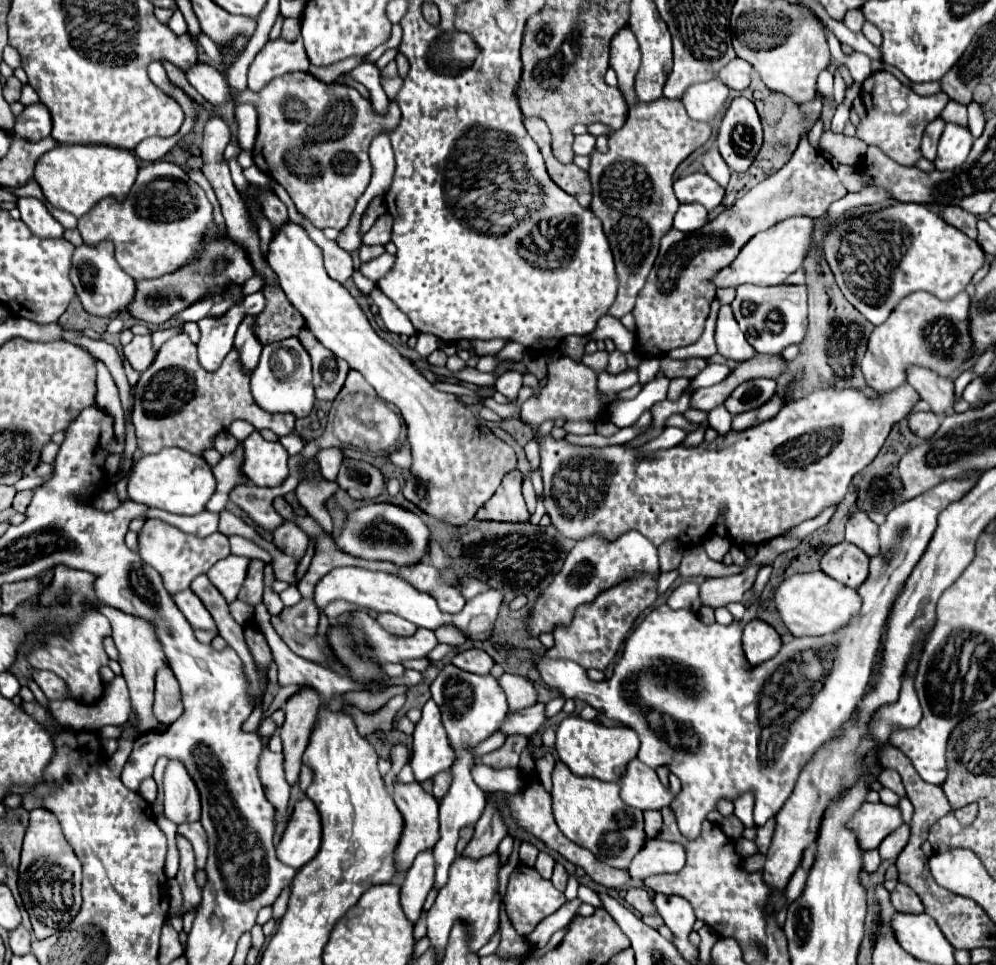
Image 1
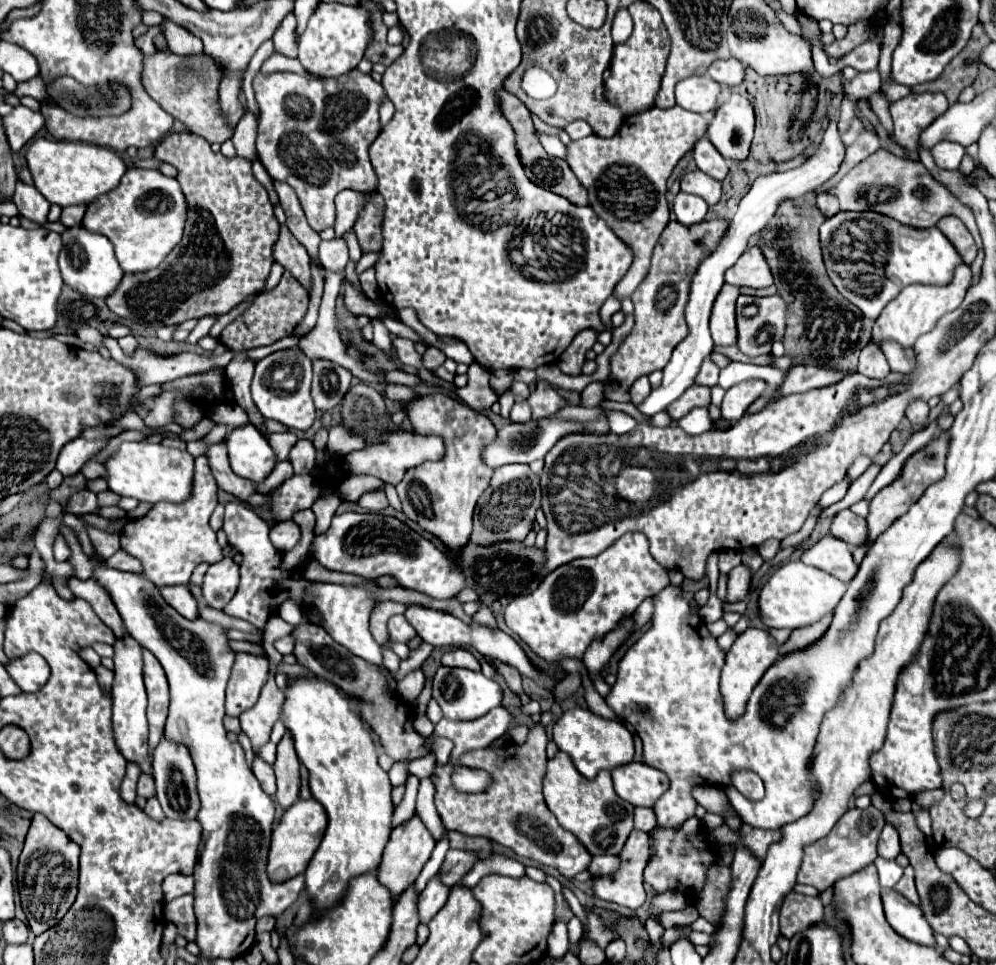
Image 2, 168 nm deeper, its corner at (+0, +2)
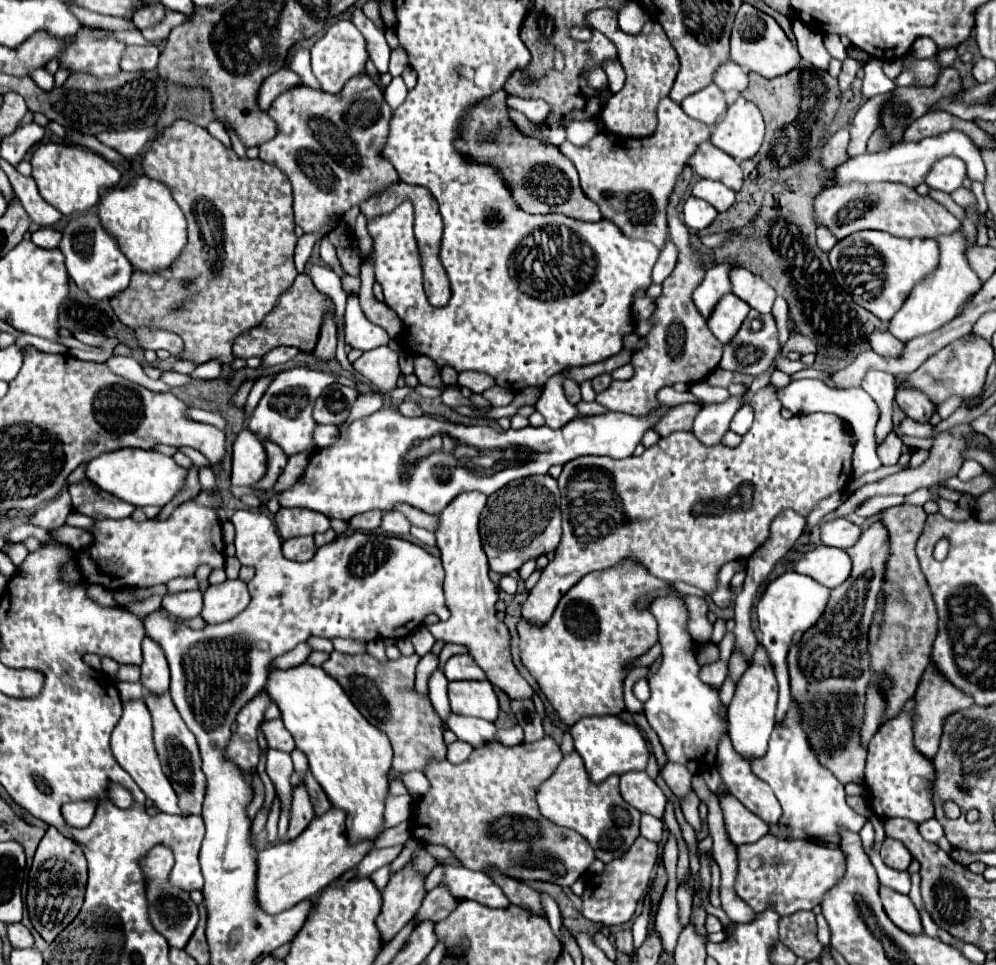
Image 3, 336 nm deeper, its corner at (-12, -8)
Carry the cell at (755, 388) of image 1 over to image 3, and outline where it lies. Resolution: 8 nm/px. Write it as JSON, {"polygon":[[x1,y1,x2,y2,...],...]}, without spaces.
{"polygon":[[743,405,743,407,735,413,735,417,731,419,729,429,731,429,733,433,737,433,737,435,745,435,745,433,749,431,751,423,753,423,753,409,751,409,751,405]]}

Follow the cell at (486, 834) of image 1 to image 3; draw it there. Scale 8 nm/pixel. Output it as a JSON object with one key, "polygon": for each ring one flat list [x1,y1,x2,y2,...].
{"polygon":[[435,887,433,891,429,891,417,911,417,915,413,917,415,919,415,925,427,921,427,919,433,919,433,923,445,919,453,909,457,907,457,901,449,895,449,891,445,887]]}

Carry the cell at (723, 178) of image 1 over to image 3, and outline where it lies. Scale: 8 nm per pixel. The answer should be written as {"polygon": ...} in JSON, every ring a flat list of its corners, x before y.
{"polygon":[[709,141,699,145,699,149,691,155,687,165,699,177,721,181,723,185,727,185,733,191,739,191,743,185,743,171,739,167,739,163]]}

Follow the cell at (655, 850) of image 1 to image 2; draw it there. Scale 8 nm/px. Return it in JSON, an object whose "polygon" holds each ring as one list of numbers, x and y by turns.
{"polygon":[[609,855,609,857,593,857,589,873,595,877,605,877,617,873,621,867,621,857,619,855]]}

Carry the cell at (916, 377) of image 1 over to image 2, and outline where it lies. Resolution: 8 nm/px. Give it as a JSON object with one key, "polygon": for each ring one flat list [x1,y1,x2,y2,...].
{"polygon":[[885,341,881,343,881,349,887,357,887,361,891,363,891,371,899,371,899,373,911,373,915,369,915,351,913,349,905,349,895,341]]}

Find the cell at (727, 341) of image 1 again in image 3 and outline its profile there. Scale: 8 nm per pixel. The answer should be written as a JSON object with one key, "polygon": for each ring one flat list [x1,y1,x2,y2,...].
{"polygon":[[727,293,723,295,723,299,719,299,715,311,711,311,711,319,707,319,707,325,721,343,729,343,731,337,735,337,735,333,739,331,749,309,751,307,745,301,741,301,733,293]]}

